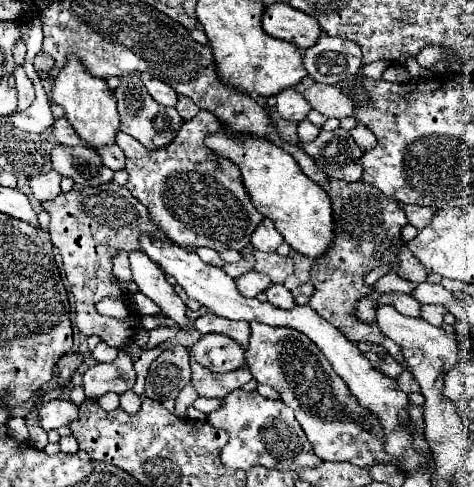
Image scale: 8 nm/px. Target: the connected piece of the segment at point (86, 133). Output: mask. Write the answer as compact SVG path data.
M69 56L65 68L57 74L51 90L51 98L55 104L61 104L65 108L65 116L69 124L75 128L75 132L81 136L85 144L91 148L99 148L105 144L115 144L115 134L119 130L119 114L117 114L117 98L115 92L107 86L103 78L89 76L85 72L85 66L75 58Z

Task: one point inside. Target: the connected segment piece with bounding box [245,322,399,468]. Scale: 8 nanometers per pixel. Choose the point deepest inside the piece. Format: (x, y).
(339, 430)

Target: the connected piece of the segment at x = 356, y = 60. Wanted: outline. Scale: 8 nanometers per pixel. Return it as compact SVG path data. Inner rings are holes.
M321 34L317 44L305 50L303 64L315 82L335 86L361 70L361 48L345 38Z

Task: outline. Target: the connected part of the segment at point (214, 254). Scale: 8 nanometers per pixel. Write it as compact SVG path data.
M197 248L197 254L199 254L199 258L201 258L203 262L207 262L207 264L213 264L213 266L223 266L223 264L225 264L225 262L221 260L221 256L219 256L217 250L211 250L211 248Z

